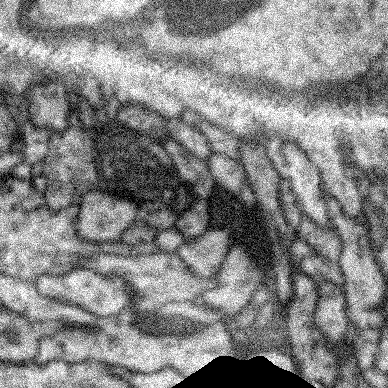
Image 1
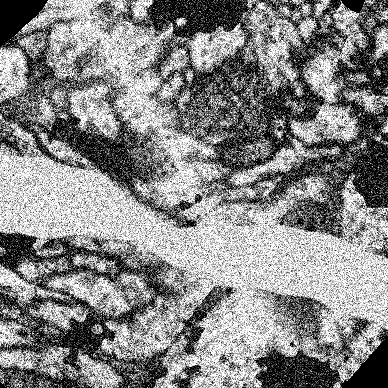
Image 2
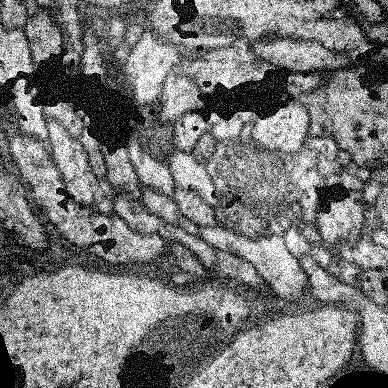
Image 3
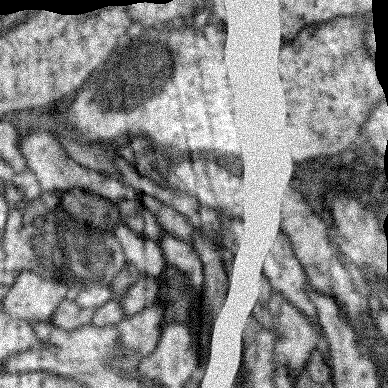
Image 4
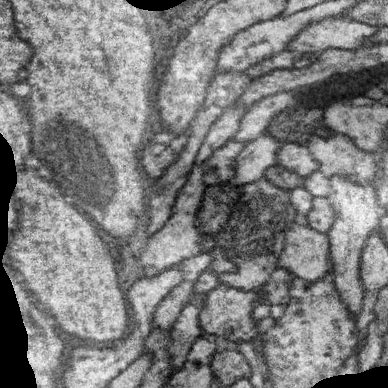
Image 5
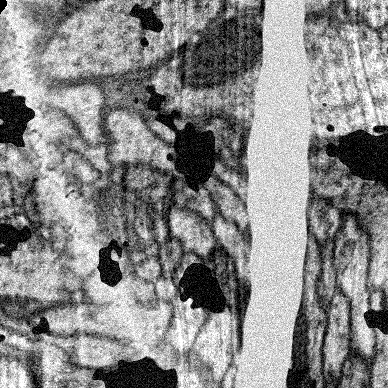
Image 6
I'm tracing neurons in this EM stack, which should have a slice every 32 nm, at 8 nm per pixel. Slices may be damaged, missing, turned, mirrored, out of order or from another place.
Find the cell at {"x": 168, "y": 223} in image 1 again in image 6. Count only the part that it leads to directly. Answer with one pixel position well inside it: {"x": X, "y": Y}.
{"x": 151, "y": 271}

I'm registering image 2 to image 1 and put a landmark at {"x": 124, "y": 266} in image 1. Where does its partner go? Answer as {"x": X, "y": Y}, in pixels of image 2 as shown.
{"x": 159, "y": 37}

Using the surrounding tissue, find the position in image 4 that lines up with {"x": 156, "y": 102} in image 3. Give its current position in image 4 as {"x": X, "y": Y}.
{"x": 170, "y": 321}

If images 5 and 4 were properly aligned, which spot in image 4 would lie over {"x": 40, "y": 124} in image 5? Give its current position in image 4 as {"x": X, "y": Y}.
{"x": 163, "y": 40}

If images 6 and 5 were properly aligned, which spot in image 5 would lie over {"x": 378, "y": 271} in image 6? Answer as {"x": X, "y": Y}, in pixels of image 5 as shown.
{"x": 271, "y": 9}

